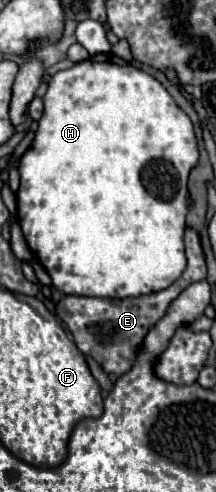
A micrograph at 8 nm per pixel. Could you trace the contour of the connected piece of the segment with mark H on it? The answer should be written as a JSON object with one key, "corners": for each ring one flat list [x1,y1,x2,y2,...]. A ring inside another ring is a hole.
{"corners":[[101,54,91,56,83,62,73,64,67,70,61,70,51,76,47,94,43,96,43,116,39,120,39,128,35,132,35,138,27,152,19,160,19,174,21,174,21,186,17,192,17,220,23,230,23,236,27,240,27,246,31,252,41,260,45,270,49,272,53,284,63,294,83,294,83,296,99,296,99,298,129,298,129,296,141,296,165,290,171,286,185,270,187,258,183,248,183,234,185,234,185,216,187,216,187,178,191,168,199,160,199,148,197,148,197,136,193,122,189,116,175,104,173,96,163,88,159,80,155,80,151,74,131,66,129,62,121,60,113,54]]}

